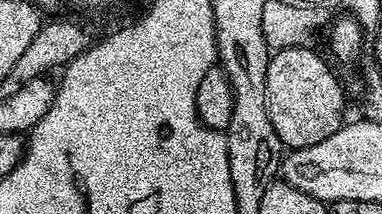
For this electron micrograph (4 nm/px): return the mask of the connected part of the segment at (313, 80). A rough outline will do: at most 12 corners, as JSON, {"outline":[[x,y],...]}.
{"outline":[[310,47],[267,66],[271,123],[287,149],[341,129],[344,90]]}

